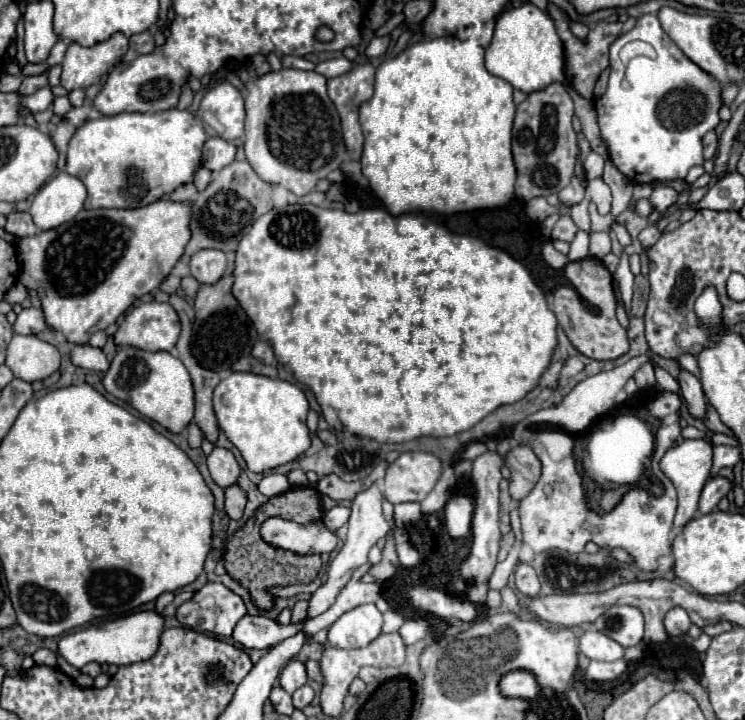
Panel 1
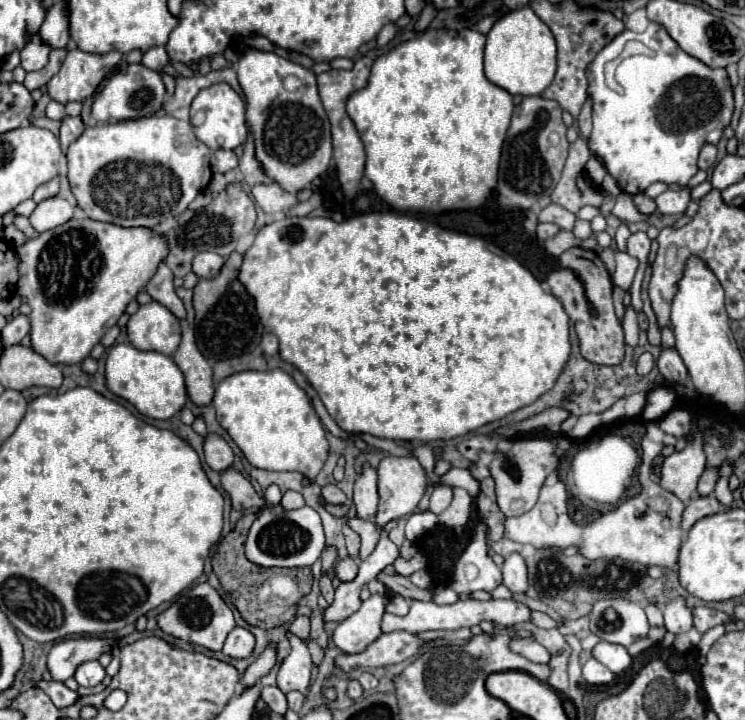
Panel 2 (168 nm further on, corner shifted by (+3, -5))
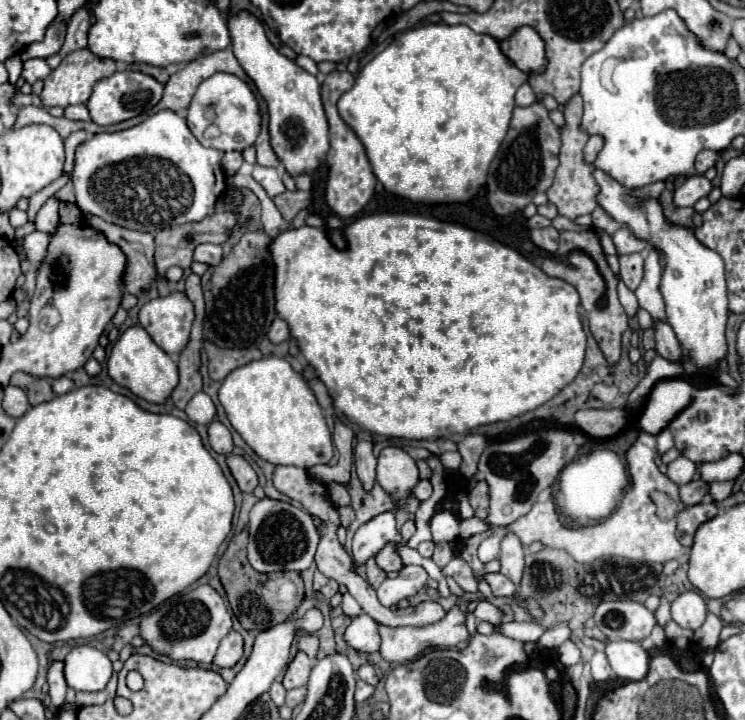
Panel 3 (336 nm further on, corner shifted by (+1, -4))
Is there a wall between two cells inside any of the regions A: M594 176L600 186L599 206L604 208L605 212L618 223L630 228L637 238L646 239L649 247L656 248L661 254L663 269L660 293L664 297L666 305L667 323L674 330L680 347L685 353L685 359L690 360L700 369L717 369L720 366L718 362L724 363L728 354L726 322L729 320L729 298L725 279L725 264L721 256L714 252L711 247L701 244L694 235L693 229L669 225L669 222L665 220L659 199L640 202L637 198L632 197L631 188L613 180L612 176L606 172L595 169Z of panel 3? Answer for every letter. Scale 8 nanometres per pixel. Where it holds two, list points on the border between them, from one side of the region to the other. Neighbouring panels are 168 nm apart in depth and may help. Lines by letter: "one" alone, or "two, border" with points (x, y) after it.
A: one

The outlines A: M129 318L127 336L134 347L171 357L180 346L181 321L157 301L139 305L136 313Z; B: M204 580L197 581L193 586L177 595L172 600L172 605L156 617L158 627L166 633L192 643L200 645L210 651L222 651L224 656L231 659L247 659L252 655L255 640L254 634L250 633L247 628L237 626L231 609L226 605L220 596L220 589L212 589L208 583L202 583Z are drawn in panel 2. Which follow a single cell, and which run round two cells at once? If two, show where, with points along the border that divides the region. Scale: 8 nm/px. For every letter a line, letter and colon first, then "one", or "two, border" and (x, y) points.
A: one
B: two, border (237, 626), (225, 637), (221, 650)

